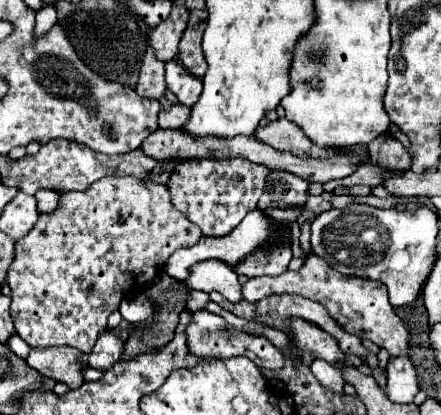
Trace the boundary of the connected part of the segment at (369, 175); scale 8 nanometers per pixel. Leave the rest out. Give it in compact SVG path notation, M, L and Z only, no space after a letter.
M358 167L354 171L354 175L348 175L344 179L334 179L334 181L328 181L324 185L324 189L330 193L334 191L338 185L344 185L344 187L350 187L350 185L368 185L368 187L376 187L376 185L382 185L382 175L378 169L374 167Z

